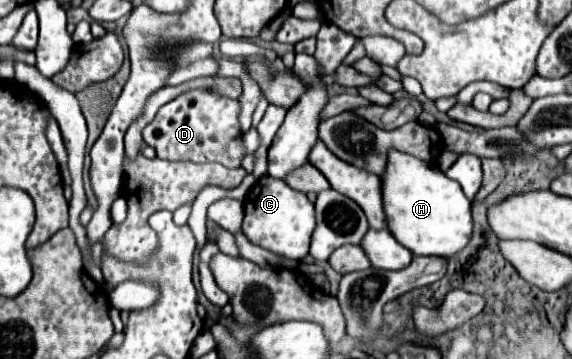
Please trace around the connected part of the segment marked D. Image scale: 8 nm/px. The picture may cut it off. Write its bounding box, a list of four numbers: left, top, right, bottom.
[142,90,246,168]

